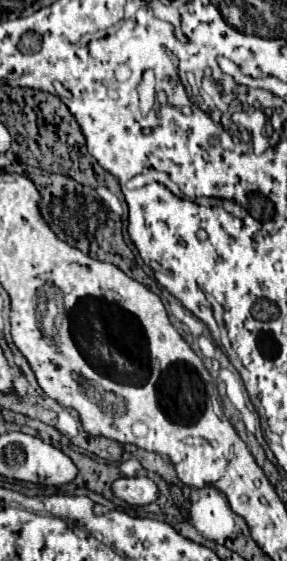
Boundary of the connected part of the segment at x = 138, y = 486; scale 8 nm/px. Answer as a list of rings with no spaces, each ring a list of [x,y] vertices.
[[[119,478],[113,484],[113,492],[117,498],[125,500],[133,506],[147,506],[157,500],[159,490],[151,478]]]

